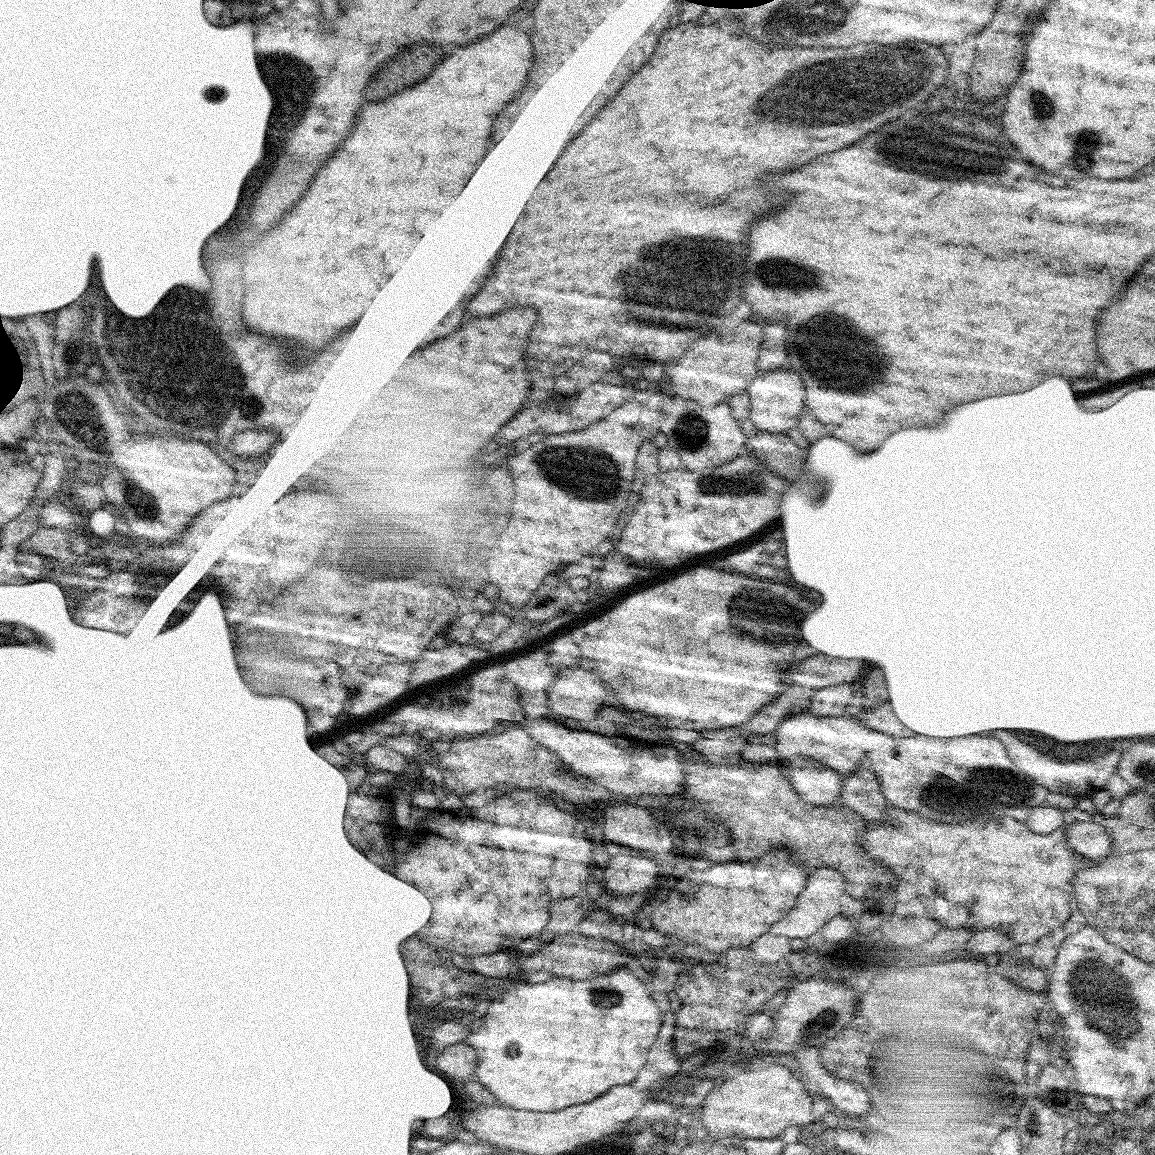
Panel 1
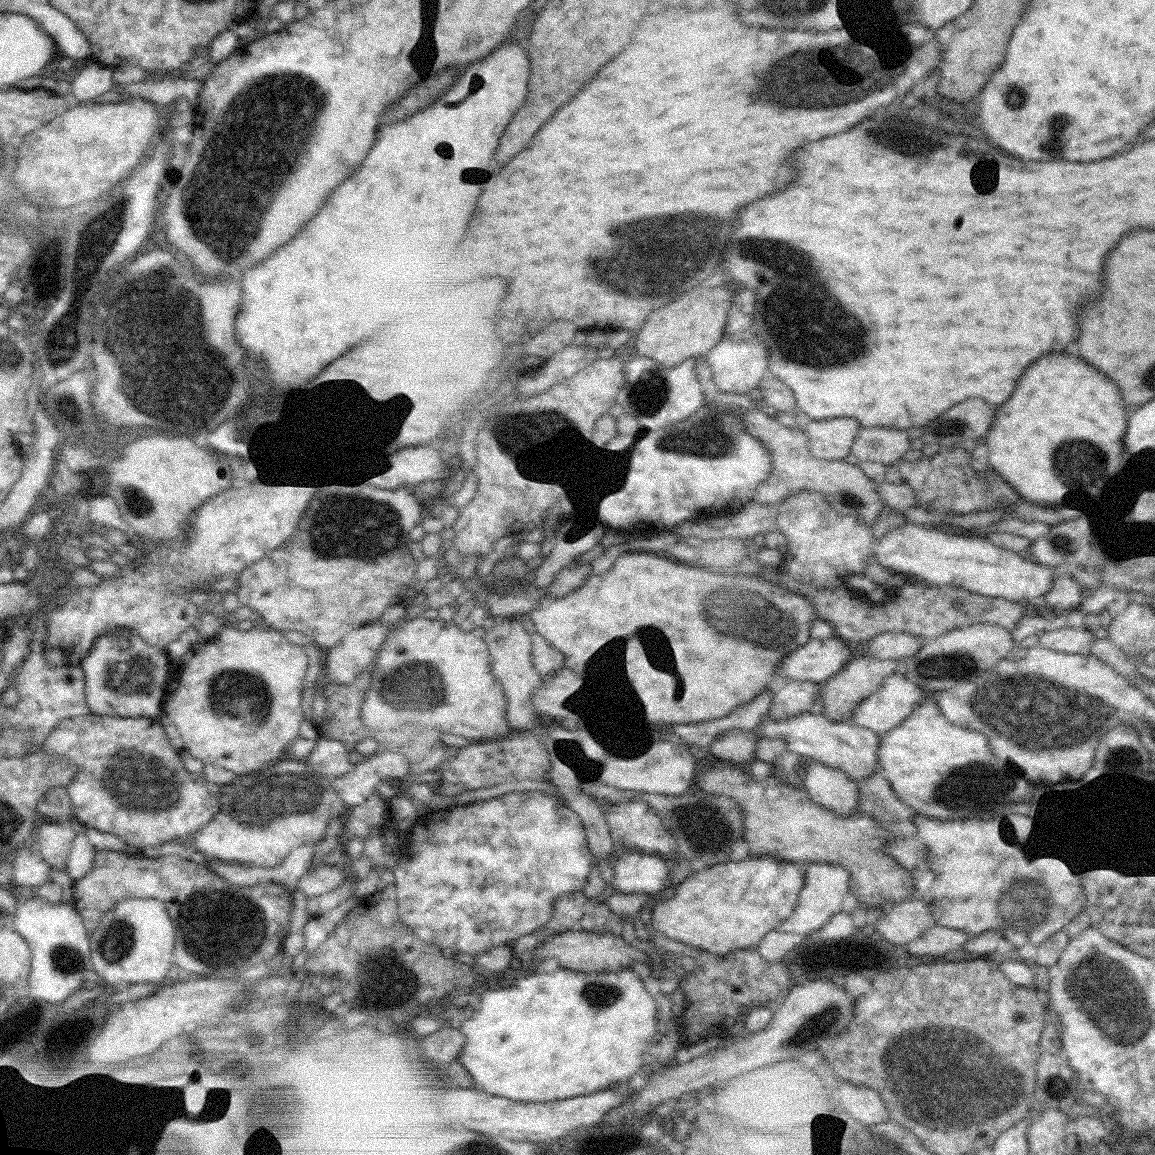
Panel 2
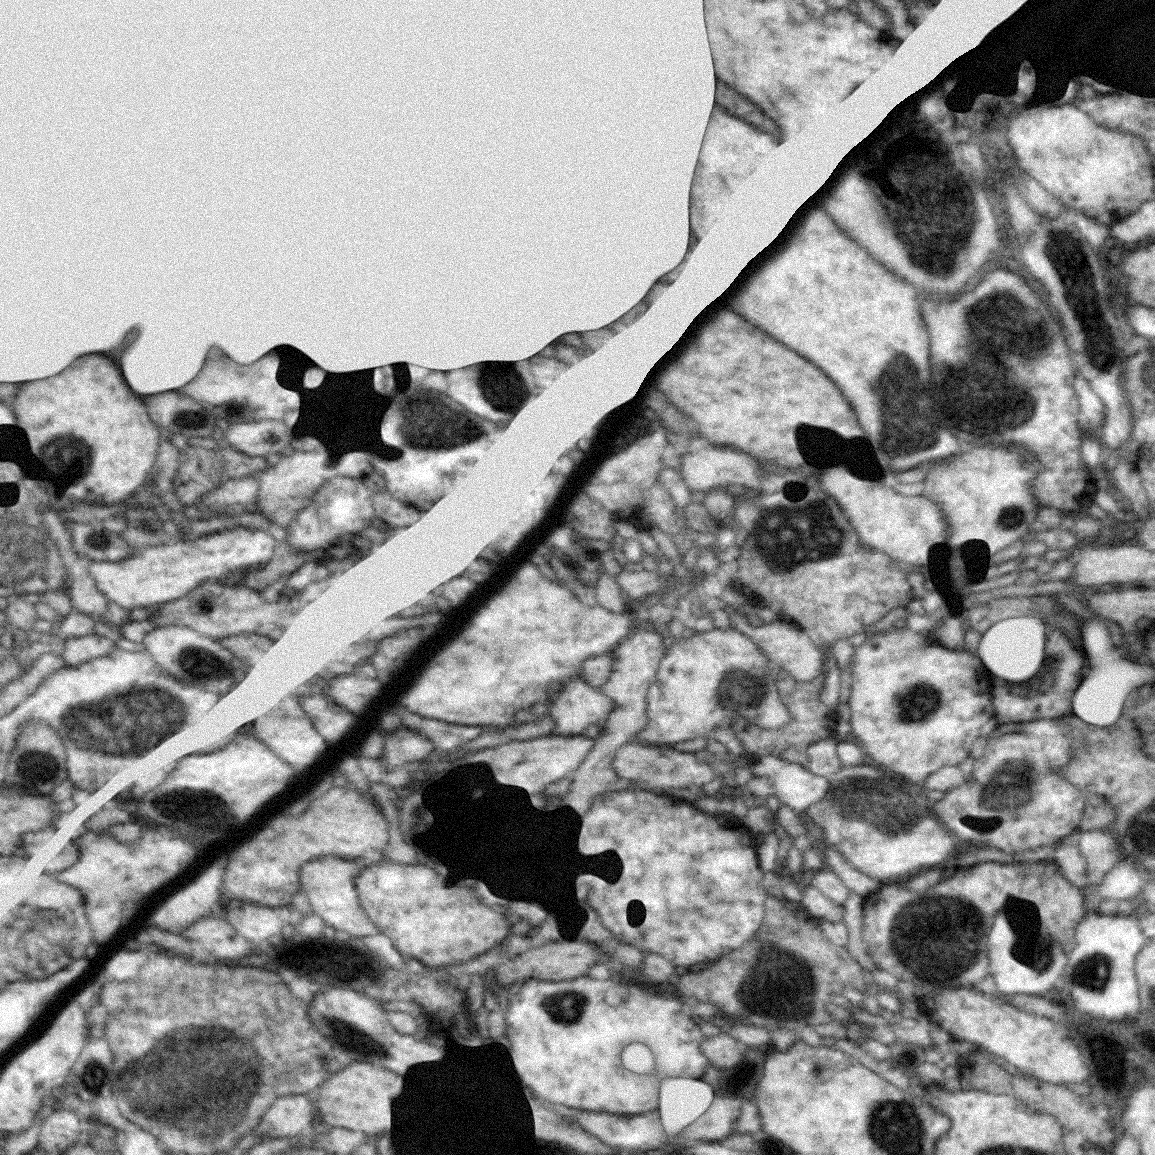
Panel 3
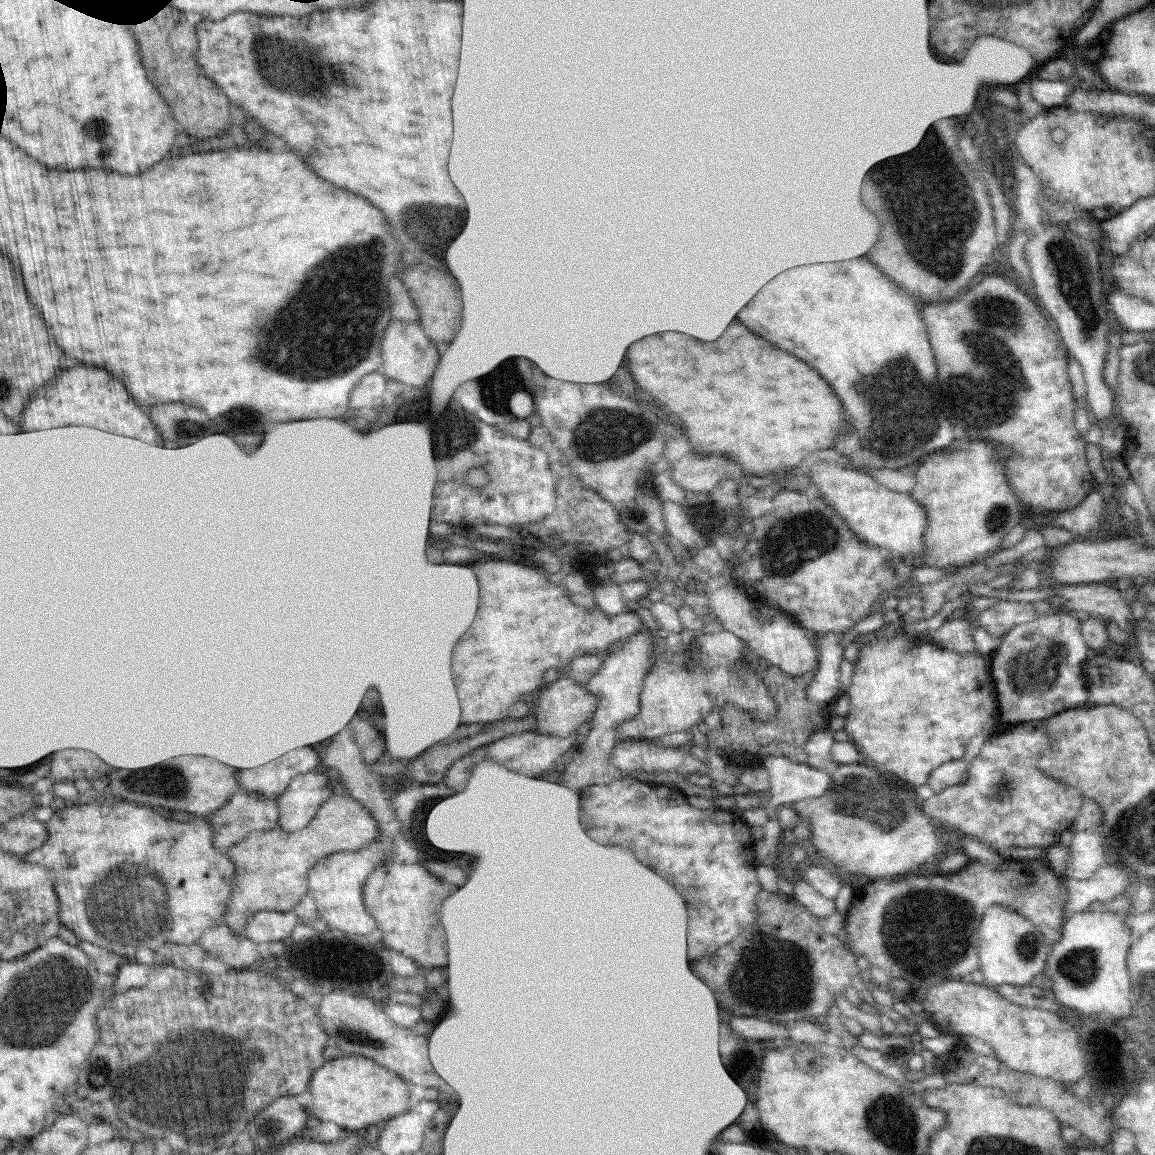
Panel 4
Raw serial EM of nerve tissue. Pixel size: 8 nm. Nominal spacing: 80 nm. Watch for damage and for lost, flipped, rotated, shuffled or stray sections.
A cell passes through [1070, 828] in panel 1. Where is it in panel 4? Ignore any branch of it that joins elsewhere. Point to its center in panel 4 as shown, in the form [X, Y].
[21, 836]

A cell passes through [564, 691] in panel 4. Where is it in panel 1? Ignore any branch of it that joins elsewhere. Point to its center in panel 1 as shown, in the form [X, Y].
[577, 695]

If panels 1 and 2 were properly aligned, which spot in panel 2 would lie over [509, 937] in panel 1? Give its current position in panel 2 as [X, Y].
[504, 929]

